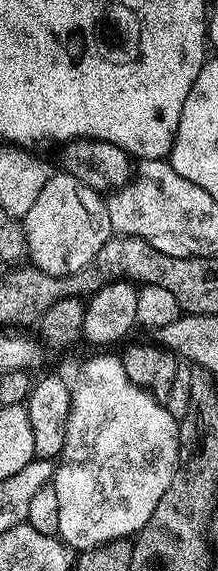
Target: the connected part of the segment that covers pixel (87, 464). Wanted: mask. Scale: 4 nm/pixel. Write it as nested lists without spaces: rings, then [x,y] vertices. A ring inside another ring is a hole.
[[[115,352],[96,353],[99,355],[96,358],[89,359],[80,368],[75,382],[73,378],[70,383],[71,411],[69,412],[69,424],[65,428],[65,444],[63,445],[63,451],[59,453],[53,475],[53,485],[57,492],[57,501],[59,501],[58,537],[75,552],[92,550],[105,542],[112,542],[117,538],[131,538],[138,534],[139,529],[149,520],[149,516],[153,516],[153,508],[157,508],[161,496],[165,496],[165,488],[169,488],[169,480],[173,480],[173,472],[179,467],[179,423],[177,419],[167,411],[166,405],[160,399],[155,398],[148,390],[143,389],[131,380],[129,372],[125,370],[122,357],[118,353],[111,353]]]

